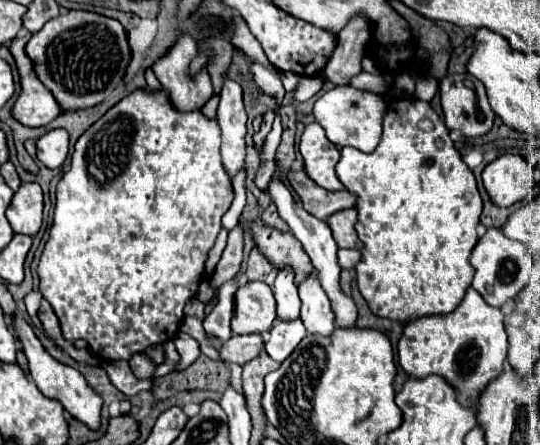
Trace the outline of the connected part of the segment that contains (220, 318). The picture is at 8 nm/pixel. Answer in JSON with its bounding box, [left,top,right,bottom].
[203,281,237,341]

